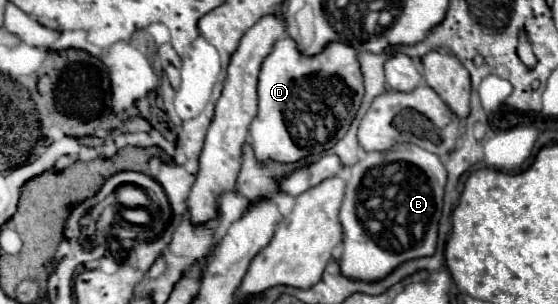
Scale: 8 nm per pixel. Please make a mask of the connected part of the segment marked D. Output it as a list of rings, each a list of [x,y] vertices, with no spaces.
[[[291,37],[275,43],[259,73],[259,113],[251,123],[257,161],[295,163],[329,151],[349,129],[363,99],[357,53],[349,45],[327,45],[317,57],[297,53]]]

